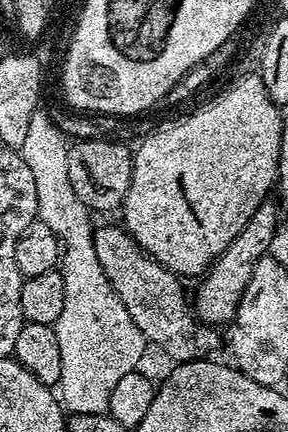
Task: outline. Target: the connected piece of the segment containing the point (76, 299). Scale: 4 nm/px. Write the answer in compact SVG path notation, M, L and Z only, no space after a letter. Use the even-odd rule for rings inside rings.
M45 109L31 117L27 137L20 147L21 155L35 177L37 219L57 235L59 244L59 270L63 277L63 313L52 324L55 337L59 337L59 354L63 360L63 373L59 377L59 399L66 412L75 415L104 415L109 410L111 392L127 373L142 365L147 341L131 321L127 305L119 301L119 293L107 281L103 265L95 253L94 216L87 205L75 197L67 177L70 144L65 135L49 120Z

